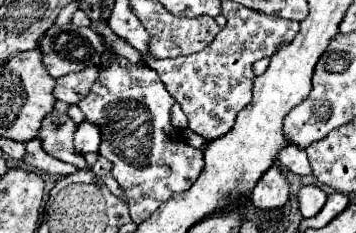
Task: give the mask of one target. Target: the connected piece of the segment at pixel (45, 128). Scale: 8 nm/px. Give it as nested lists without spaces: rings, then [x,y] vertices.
[[[52,110],[42,120],[42,130],[38,132],[38,138],[40,138],[46,154],[50,154],[62,162],[70,162],[78,168],[86,168],[86,160],[72,146],[76,128],[78,128],[78,124],[68,114],[58,114],[58,110]]]

